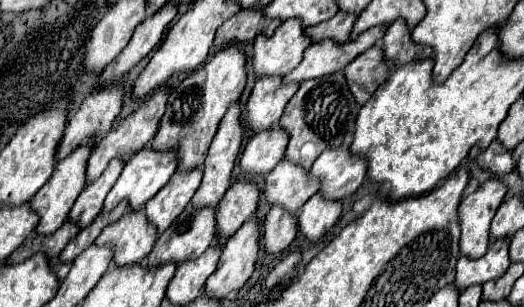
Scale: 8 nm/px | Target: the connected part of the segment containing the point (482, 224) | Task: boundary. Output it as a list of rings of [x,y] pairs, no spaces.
[[[497,179],[485,181],[477,191],[467,195],[459,207],[461,219],[461,255],[479,259],[489,247],[489,227],[507,193],[505,183]]]

